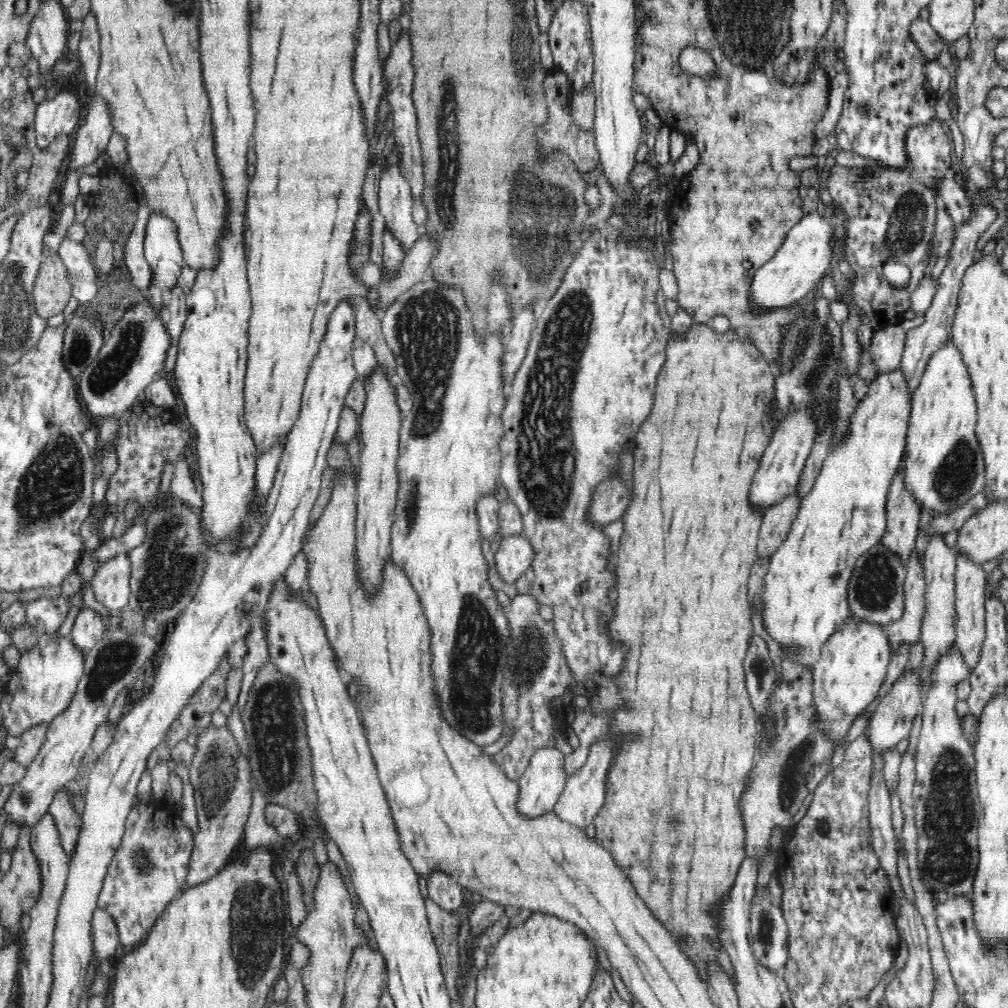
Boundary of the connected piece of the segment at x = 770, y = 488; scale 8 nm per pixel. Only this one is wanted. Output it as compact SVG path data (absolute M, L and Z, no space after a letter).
M798 408L775 426L775 432L761 456L759 468L748 494L752 507L758 507L764 512L770 505L795 492L817 436L815 416L811 416L812 414L813 408Z

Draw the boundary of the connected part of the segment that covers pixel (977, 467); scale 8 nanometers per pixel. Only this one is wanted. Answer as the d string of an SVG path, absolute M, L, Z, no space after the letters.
M950 337L929 358L911 402L912 411L905 444L906 455L902 462L905 485L914 496L920 510L930 510L934 512L935 517L939 517L964 506L974 494L982 492L986 485L983 451L976 437L977 402L974 389L968 367L962 360L962 353Z

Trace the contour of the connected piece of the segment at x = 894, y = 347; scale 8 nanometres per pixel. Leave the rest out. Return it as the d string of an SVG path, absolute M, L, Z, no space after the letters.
M917 315L911 320L904 319L898 324L875 331L867 350L872 355L873 363L879 366L877 369L880 373L884 374L899 368L906 340L906 331L920 326L922 322L924 322L924 318Z

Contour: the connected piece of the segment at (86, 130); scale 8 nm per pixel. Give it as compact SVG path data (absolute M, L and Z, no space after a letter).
M94 96L84 123L76 132L68 171L94 164L114 132L109 106L102 97Z

